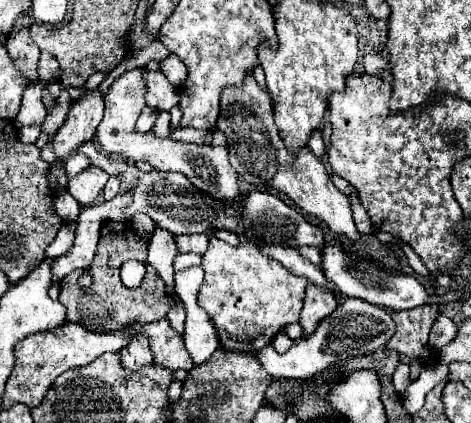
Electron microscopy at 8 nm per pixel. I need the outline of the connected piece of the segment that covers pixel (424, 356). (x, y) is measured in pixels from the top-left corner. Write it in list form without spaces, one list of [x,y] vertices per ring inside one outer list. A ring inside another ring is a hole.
[[[418,306],[412,310],[394,312],[392,318],[396,320],[396,334],[388,340],[386,348],[400,352],[402,364],[410,364],[412,360],[420,358],[422,364],[436,362],[436,350],[428,346],[428,334],[438,316],[436,306]]]

